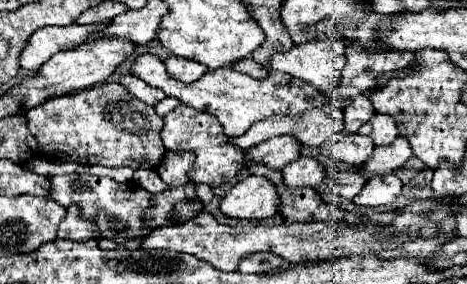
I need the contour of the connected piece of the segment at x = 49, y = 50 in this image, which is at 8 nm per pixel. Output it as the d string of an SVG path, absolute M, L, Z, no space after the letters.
M104 23L100 25L50 25L50 27L42 27L38 31L32 33L32 37L28 37L22 53L20 53L20 67L26 71L36 71L40 69L40 65L44 61L48 61L48 57L52 57L58 51L66 51L66 49L74 49L80 43L84 43L84 37L88 37L88 33L96 33L96 29L102 29Z

